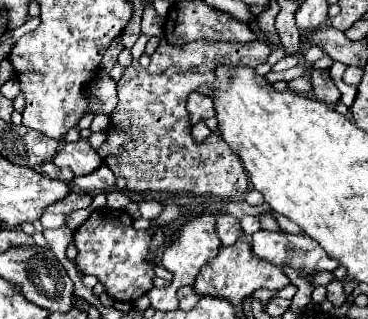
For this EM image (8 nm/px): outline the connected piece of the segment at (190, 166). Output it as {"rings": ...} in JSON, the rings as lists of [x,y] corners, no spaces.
{"rings":[[[166,39],[160,41],[158,49],[152,55],[152,63],[148,67],[128,67],[124,75],[118,81],[118,105],[110,115],[110,127],[106,129],[108,141],[98,149],[98,155],[102,161],[114,171],[114,175],[120,175],[126,179],[130,191],[146,193],[146,191],[168,191],[168,193],[194,193],[194,195],[208,195],[206,201],[212,199],[244,199],[244,193],[248,191],[248,177],[240,163],[240,157],[224,143],[220,135],[210,135],[202,145],[198,145],[190,135],[190,119],[186,111],[186,97],[188,93],[196,91],[200,85],[208,85],[212,89],[216,81],[216,67],[226,65],[224,59],[228,59],[228,67],[256,67],[260,63],[266,63],[270,55],[270,47],[266,41],[256,39],[250,43],[206,43],[206,41],[194,41],[186,47],[174,47],[168,45]]]}

